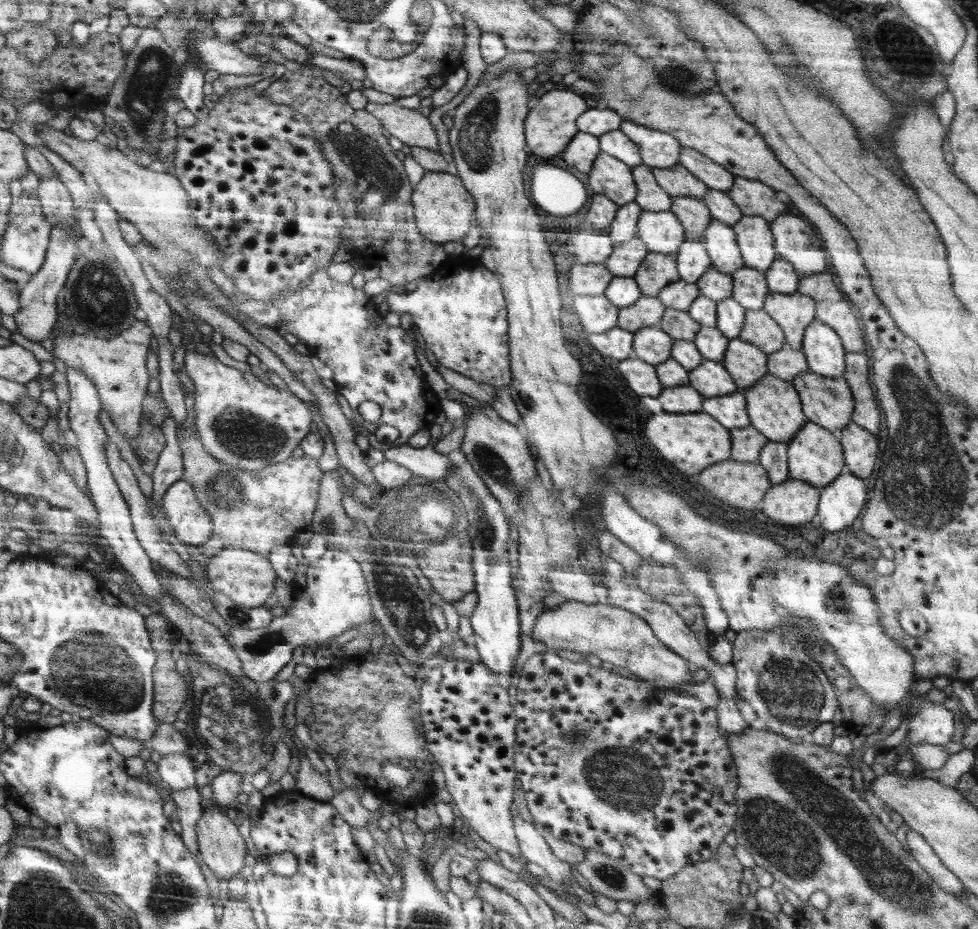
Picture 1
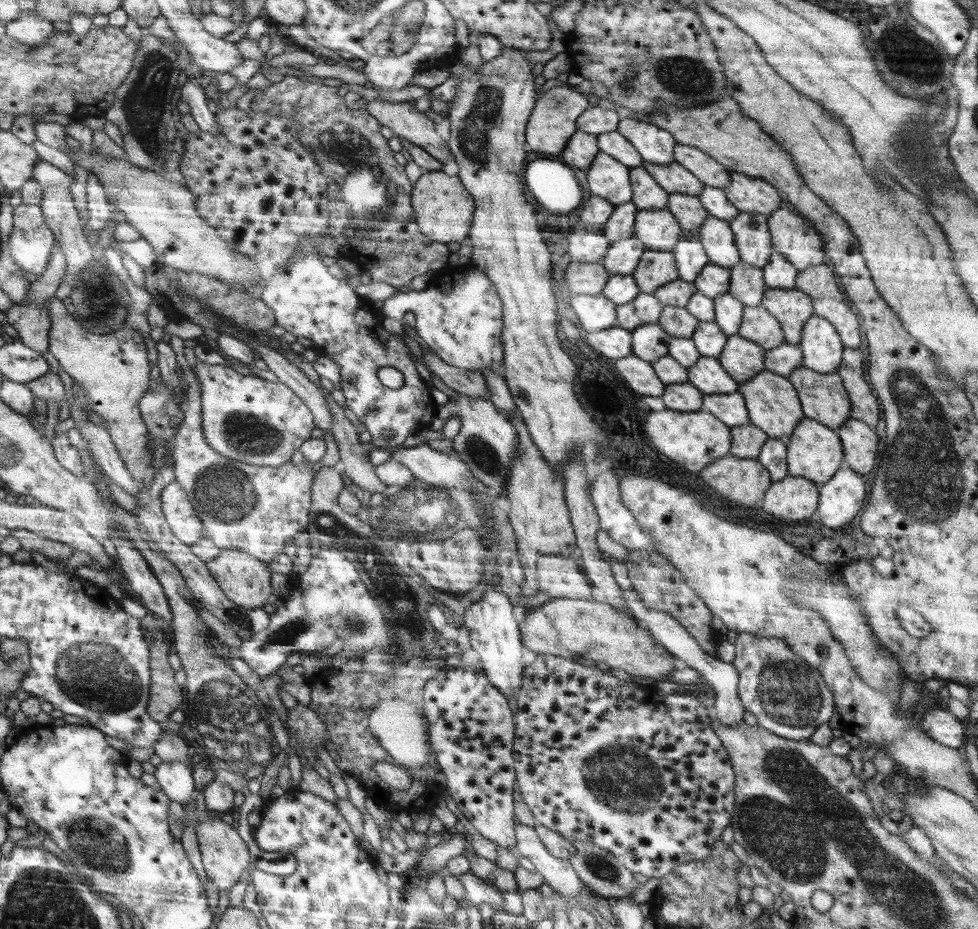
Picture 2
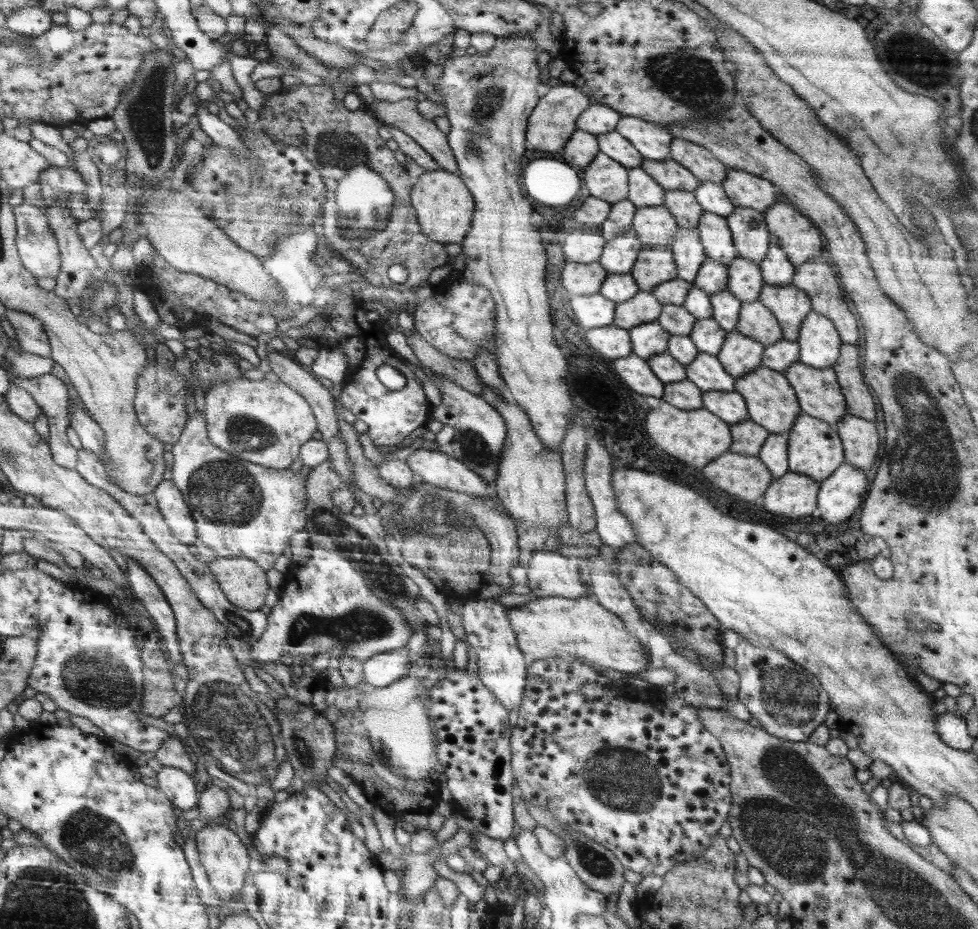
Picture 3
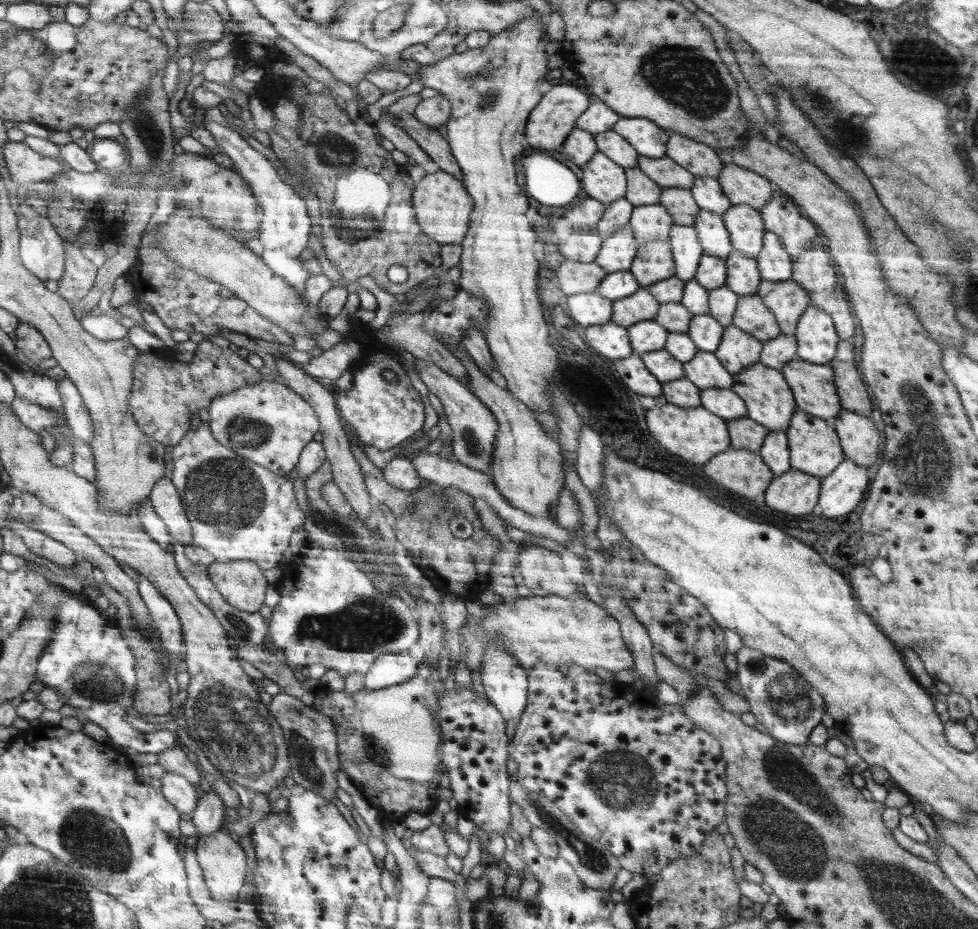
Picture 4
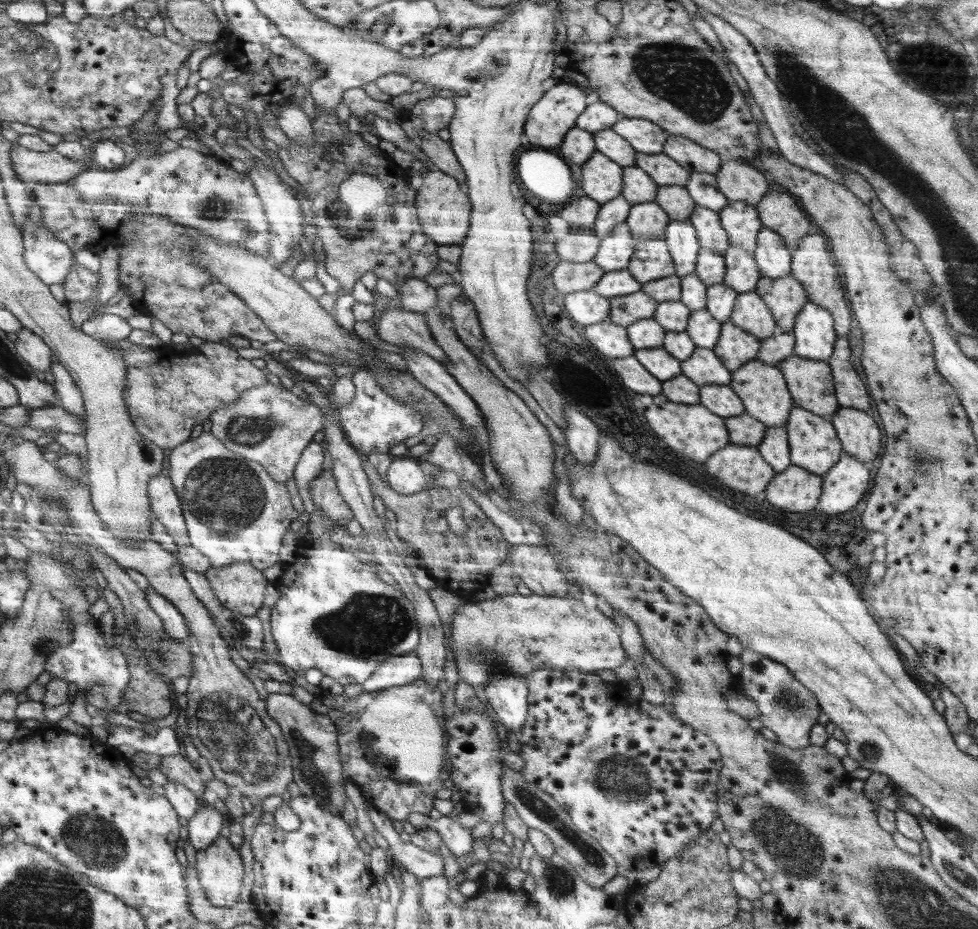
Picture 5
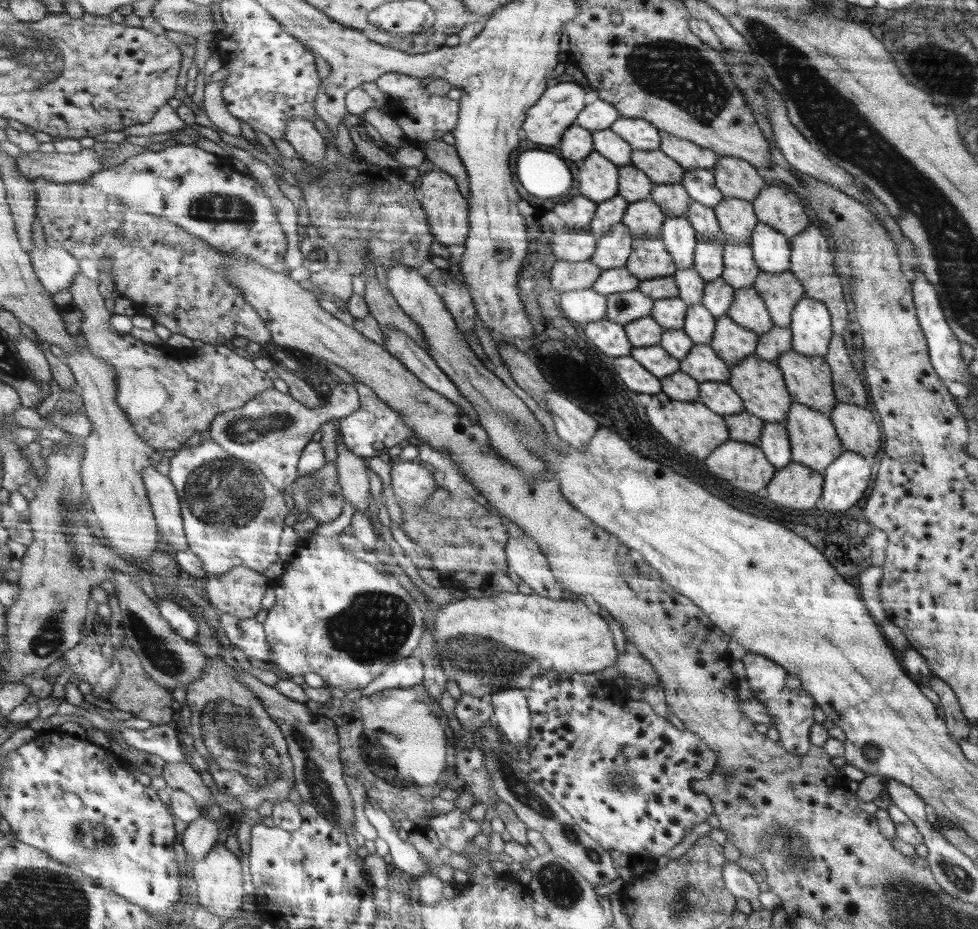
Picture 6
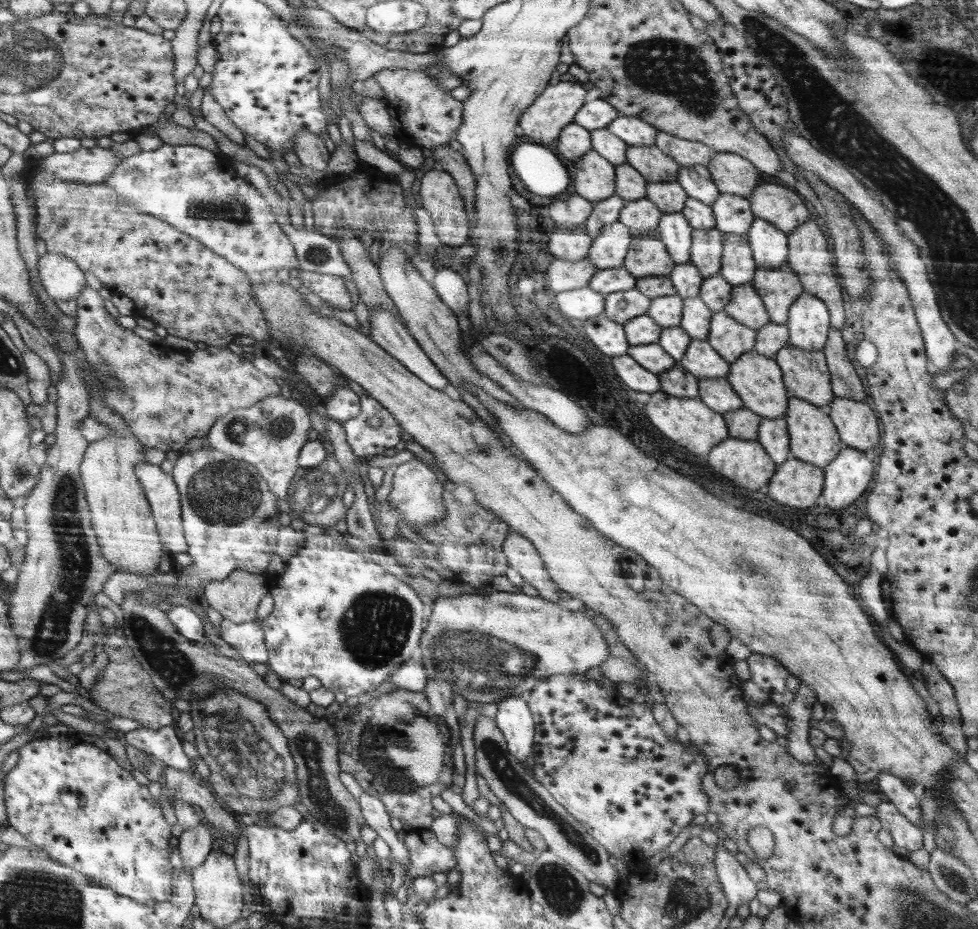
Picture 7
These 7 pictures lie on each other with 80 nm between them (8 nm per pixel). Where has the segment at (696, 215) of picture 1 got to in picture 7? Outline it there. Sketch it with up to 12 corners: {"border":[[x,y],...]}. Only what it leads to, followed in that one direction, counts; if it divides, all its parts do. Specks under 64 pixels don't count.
{"border":[[677,180],[647,183],[645,198],[664,214],[681,212],[687,192]]}

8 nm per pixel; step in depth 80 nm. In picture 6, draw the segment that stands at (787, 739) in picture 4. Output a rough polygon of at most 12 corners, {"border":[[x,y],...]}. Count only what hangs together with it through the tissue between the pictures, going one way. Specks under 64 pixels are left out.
{"border":[[748,651],[753,698],[767,708],[779,744],[794,756],[812,748],[816,701],[786,685],[790,672]]}

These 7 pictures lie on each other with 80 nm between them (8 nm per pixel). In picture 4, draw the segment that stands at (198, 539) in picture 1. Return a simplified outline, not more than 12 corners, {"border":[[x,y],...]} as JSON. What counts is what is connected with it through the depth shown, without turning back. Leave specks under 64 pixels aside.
{"border":[[162,477],[148,498],[169,534],[191,546],[192,529],[174,483]]}

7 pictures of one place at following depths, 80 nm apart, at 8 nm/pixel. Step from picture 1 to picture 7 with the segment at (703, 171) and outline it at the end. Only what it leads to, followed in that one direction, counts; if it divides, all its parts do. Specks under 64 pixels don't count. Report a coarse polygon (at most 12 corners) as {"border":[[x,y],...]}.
{"border":[[664,131],[655,145],[686,167],[706,167],[717,153],[701,142]]}

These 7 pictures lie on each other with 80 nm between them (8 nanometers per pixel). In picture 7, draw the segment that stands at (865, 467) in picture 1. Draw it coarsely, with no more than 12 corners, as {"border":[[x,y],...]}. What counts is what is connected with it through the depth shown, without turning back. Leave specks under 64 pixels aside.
{"border":[[865,401],[826,410],[847,447],[874,450],[880,426]]}

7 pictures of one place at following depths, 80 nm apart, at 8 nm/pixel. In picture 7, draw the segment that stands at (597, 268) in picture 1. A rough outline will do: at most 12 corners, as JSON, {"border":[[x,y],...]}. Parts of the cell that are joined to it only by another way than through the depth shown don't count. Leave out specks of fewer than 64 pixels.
{"border":[[587,259],[554,260],[550,288],[587,287],[598,270]]}

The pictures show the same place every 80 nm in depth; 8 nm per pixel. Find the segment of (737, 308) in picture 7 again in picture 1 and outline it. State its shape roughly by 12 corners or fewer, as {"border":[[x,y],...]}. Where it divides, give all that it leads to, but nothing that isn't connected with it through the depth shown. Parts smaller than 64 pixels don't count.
{"border":[[763,309],[747,310],[739,338],[767,354],[786,345],[780,325]]}

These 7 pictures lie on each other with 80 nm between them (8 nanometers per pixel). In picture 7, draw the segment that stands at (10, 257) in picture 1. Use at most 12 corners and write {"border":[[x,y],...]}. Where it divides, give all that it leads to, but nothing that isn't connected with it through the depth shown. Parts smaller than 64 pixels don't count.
{"border":[[46,253],[39,268],[54,300],[76,300],[85,272],[70,258]]}

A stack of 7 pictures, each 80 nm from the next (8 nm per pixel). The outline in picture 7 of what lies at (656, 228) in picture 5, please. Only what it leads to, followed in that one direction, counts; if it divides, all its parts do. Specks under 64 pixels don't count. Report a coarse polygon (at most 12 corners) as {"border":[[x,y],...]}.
{"border":[[644,198],[626,202],[618,221],[634,236],[657,236],[663,214]]}

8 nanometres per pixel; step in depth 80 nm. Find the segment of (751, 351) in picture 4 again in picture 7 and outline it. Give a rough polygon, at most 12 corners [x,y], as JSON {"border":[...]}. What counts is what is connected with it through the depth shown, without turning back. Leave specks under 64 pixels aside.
{"border":[[722,310],[707,340],[732,364],[756,346],[757,331]]}

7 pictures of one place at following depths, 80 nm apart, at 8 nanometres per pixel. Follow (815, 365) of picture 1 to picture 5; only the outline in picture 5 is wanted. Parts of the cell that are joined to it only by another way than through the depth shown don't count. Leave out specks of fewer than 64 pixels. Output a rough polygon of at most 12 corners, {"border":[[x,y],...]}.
{"border":[[809,301],[793,326],[793,354],[828,360],[837,333],[828,309]]}

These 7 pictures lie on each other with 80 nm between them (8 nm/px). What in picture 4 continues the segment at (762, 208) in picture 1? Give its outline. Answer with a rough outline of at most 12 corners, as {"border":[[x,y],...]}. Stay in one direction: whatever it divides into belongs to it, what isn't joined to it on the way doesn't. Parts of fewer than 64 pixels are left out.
{"border":[[726,164],[719,181],[734,205],[760,210],[770,182],[753,169]]}

